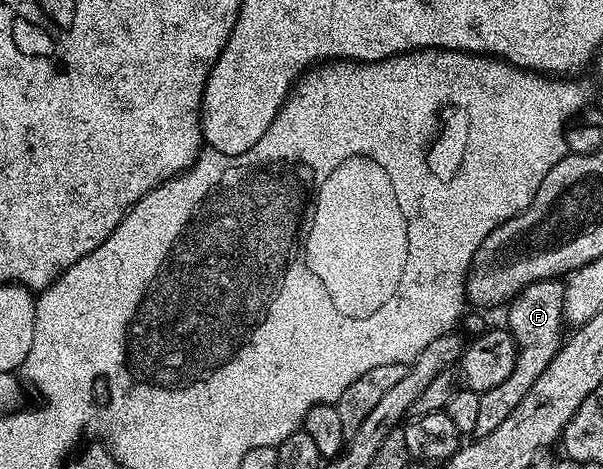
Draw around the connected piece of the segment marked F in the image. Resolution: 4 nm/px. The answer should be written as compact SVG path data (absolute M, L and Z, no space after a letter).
M542 279L517 293L511 300L507 311L506 330L511 332L515 338L515 344L519 347L517 361L513 365L513 373L501 385L494 389L482 392L479 400L479 412L477 416L477 429L473 432L474 438L489 437L493 429L498 429L501 424L509 418L509 413L521 405L521 400L529 389L533 389L533 384L537 382L537 377L545 373L545 365L553 361L553 357L558 353L560 347L565 342L565 304L567 301L567 288L559 279Z

